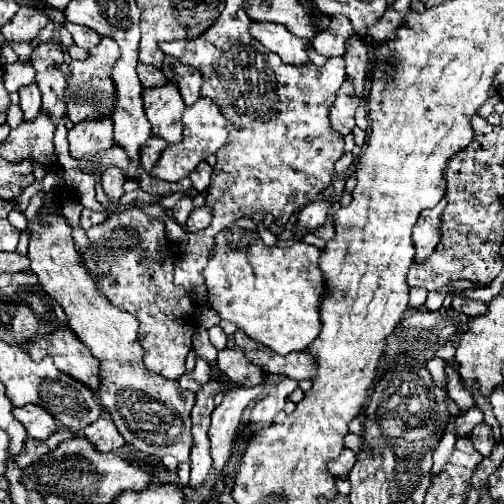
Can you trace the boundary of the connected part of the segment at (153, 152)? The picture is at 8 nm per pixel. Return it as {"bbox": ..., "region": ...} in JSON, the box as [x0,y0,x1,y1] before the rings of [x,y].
{"bbox":[140,135,168,171],"region":[[[152,135],[148,139],[148,145],[144,145],[144,149],[140,149],[140,165],[144,167],[144,171],[152,171],[154,169],[156,161],[158,161],[158,157],[160,157],[160,153],[162,153],[162,149],[166,145],[168,143],[164,139],[160,139],[160,137]]]}

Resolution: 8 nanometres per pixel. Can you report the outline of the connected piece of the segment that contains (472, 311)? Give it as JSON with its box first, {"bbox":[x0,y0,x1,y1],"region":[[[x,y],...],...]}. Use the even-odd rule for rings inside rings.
{"bbox":[452,297,486,317],"region":[[[454,297],[452,299],[452,307],[464,315],[476,317],[476,315],[484,315],[486,313],[486,303],[482,301],[472,301],[472,299],[462,299],[462,297]]]}

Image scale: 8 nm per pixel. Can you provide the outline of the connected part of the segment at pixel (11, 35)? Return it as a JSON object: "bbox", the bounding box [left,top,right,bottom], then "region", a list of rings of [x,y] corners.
{"bbox":[2,7,48,43],"region":[[[22,7],[8,25],[4,25],[2,35],[8,43],[20,43],[20,41],[32,41],[42,27],[48,25],[48,15],[44,11],[34,11],[28,13],[28,7]]]}

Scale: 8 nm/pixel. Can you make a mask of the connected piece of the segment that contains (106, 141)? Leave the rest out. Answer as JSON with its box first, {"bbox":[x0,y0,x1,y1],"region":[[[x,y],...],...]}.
{"bbox":[68,119,112,161],"region":[[[86,119],[76,123],[68,131],[68,143],[70,143],[70,155],[78,161],[92,159],[100,151],[112,147],[112,119]]]}

